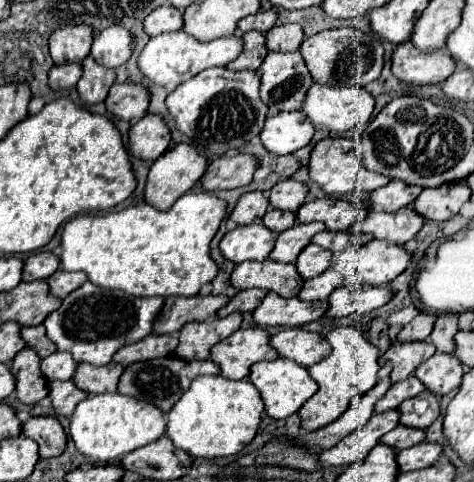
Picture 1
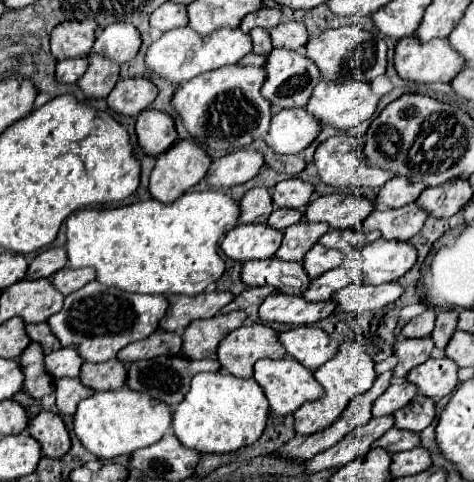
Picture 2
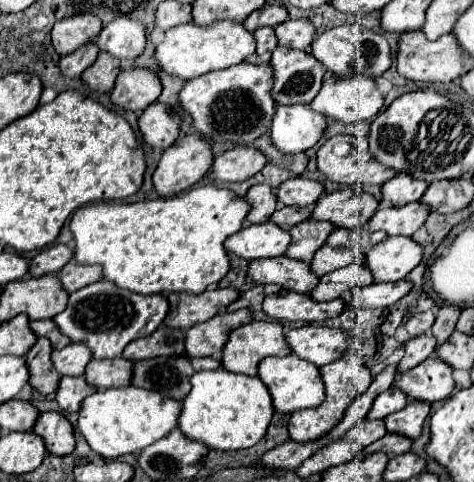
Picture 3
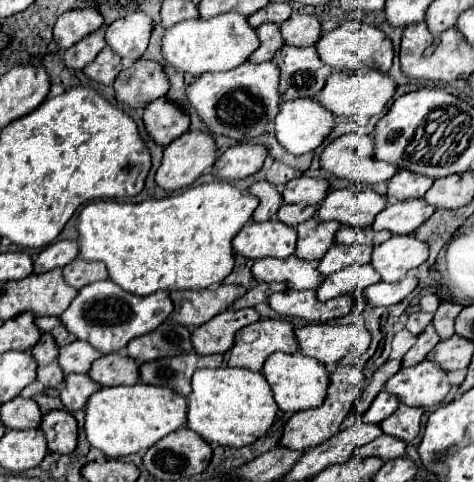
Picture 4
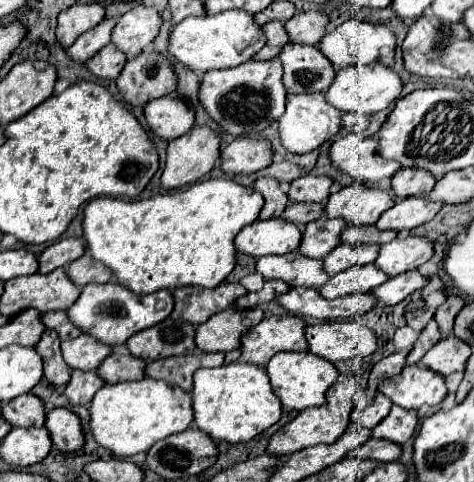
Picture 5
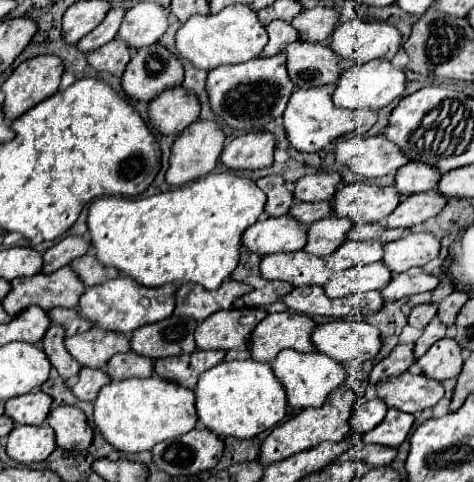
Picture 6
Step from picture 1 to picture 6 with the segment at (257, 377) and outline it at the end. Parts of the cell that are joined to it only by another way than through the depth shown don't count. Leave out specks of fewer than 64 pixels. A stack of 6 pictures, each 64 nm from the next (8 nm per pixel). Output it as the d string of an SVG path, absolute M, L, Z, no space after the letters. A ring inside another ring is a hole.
M284 350L280 352L272 362L270 368L274 372L274 376L280 380L280 384L284 386L286 392L286 400L292 408L308 408L308 406L322 406L328 398L328 394L338 388L344 380L346 380L346 368L344 364L318 354L316 350L304 354L304 352L296 352L296 350Z

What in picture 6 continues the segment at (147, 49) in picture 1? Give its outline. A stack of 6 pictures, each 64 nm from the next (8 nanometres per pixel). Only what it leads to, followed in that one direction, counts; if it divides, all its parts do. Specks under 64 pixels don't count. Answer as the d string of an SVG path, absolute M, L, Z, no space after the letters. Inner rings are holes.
M244 4L228 6L218 14L192 16L176 32L176 52L180 58L188 60L194 68L200 70L214 70L224 64L240 64L252 60L260 56L266 42L266 28L258 22L256 12Z

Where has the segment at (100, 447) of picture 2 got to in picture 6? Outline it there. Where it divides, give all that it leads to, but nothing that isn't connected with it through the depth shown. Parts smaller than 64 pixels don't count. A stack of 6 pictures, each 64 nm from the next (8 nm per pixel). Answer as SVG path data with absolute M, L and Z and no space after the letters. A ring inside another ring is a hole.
M156 376L110 382L98 392L98 398L94 402L96 428L110 446L124 454L150 450L162 440L190 432L196 422L194 392L188 388L180 388L180 384L160 380Z

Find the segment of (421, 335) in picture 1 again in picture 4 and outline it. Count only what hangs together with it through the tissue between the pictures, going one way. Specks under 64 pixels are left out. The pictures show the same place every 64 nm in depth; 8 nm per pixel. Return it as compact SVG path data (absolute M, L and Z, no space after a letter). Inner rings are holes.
M414 312L408 316L408 322L406 322L406 328L416 336L420 332L424 332L424 328L432 322L432 314L428 312Z

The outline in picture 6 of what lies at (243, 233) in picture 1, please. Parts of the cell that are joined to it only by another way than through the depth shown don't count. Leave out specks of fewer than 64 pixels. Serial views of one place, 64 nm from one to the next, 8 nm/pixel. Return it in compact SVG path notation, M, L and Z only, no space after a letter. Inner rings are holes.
M292 216L262 218L242 234L242 246L260 256L296 252L306 244L306 230Z

